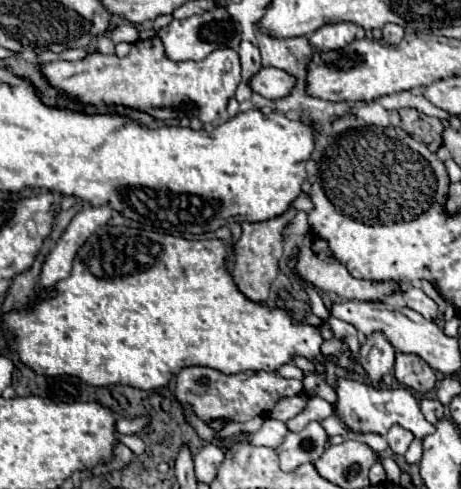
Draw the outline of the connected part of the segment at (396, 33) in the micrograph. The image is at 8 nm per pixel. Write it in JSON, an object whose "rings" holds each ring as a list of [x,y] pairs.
{"rings":[[[387,23],[383,27],[383,39],[387,43],[399,43],[403,39],[403,27],[401,25],[395,25],[395,23]]]}

